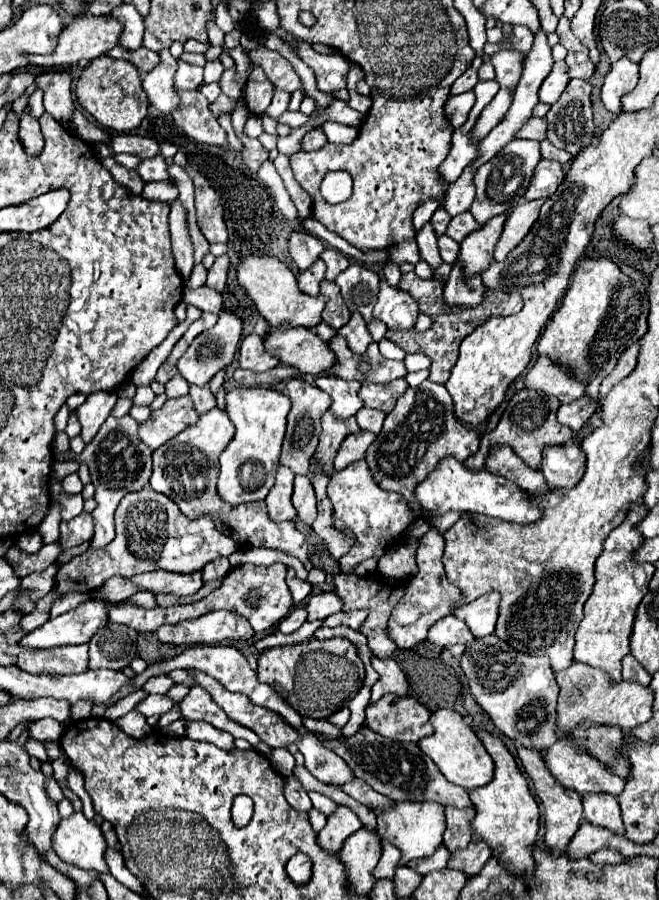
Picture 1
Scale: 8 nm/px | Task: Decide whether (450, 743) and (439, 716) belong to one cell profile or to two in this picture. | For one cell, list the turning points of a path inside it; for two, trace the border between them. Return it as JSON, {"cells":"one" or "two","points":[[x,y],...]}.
{"cells":"one","points":[[453,728]]}

